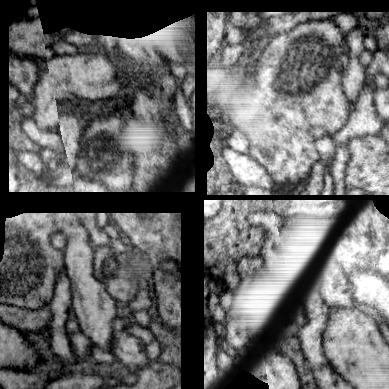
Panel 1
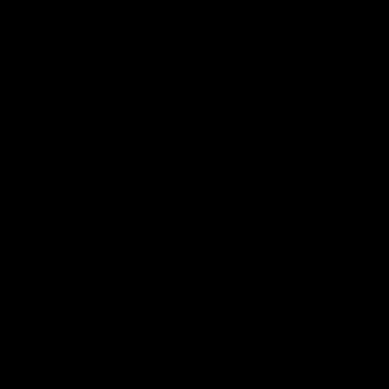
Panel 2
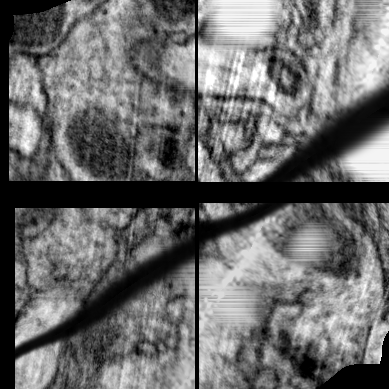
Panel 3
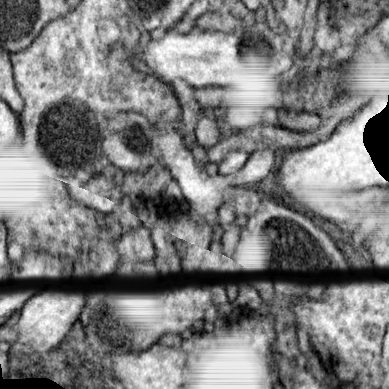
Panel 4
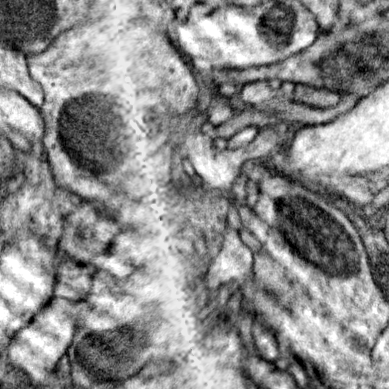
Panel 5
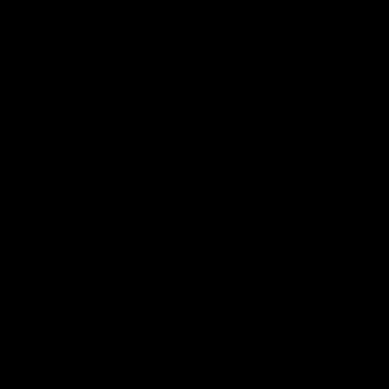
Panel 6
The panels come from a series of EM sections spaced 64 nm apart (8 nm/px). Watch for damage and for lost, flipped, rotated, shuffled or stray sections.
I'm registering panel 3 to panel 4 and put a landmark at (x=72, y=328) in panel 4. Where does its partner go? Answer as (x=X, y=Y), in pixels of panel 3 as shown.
(x=63, y=358)

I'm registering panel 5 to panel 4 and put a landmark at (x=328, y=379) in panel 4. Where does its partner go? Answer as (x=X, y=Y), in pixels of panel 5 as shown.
(x=312, y=385)

